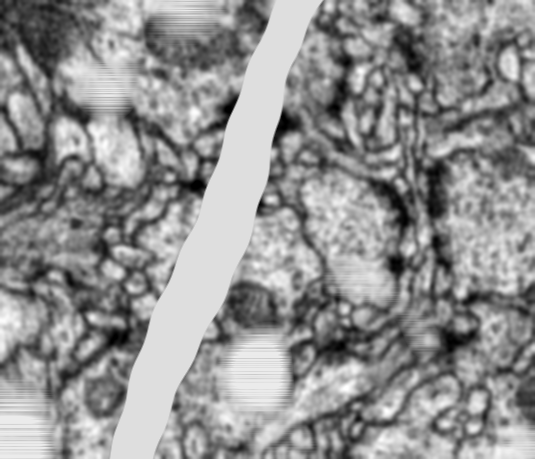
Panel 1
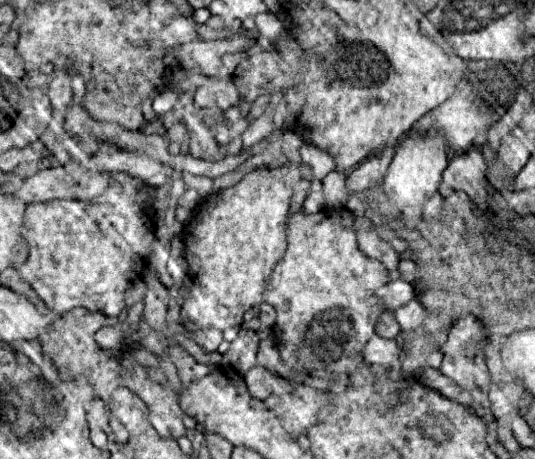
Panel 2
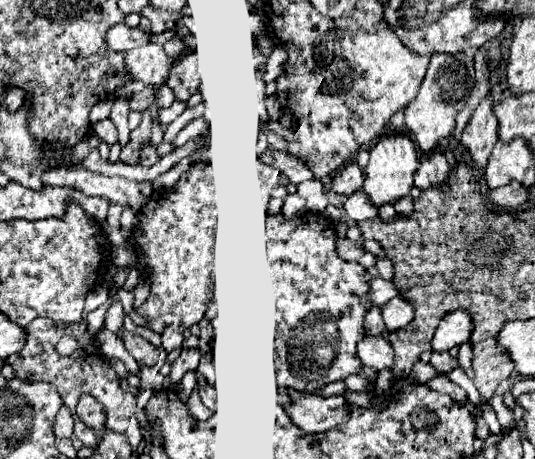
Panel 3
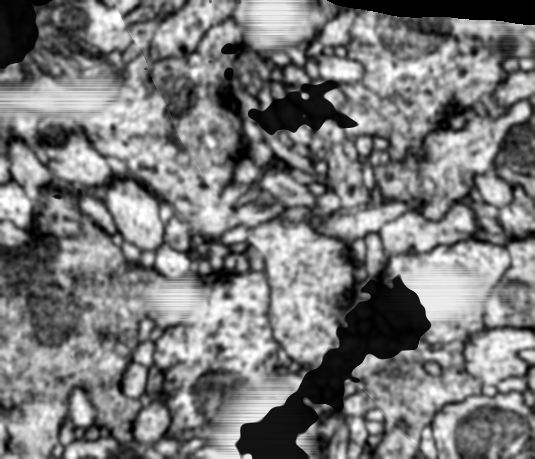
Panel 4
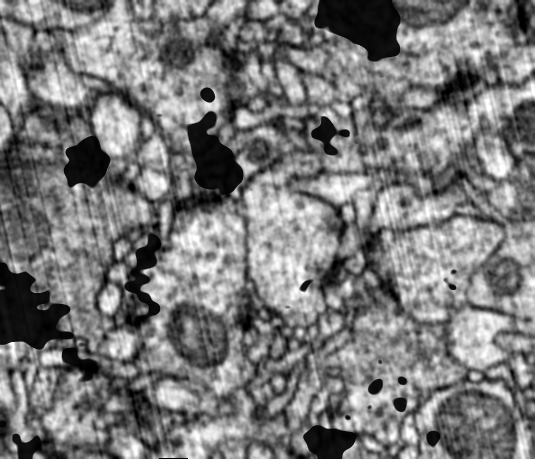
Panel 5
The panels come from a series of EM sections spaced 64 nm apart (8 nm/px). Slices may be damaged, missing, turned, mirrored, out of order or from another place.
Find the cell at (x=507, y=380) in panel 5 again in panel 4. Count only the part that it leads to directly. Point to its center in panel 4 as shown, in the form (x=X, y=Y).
(x=510, y=384)

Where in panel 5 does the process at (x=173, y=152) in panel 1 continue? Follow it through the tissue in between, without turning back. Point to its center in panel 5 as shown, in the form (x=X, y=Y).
(x=154, y=154)

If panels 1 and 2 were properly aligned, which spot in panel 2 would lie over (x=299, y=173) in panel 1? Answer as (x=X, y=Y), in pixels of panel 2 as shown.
(x=286, y=176)

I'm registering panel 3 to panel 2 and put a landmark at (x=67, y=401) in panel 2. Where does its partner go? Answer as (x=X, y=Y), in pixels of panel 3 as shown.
(x=30, y=410)

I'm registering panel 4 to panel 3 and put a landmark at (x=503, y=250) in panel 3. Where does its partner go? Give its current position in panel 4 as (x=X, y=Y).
(x=40, y=308)

